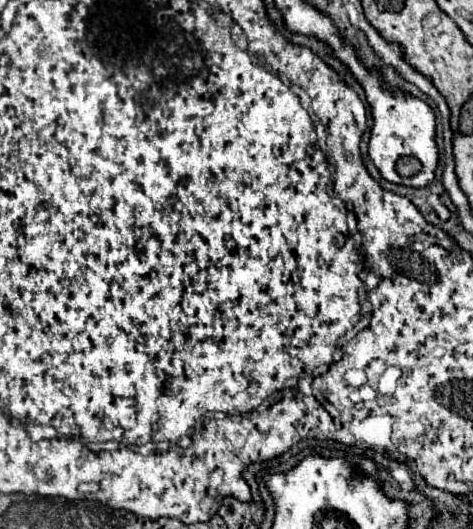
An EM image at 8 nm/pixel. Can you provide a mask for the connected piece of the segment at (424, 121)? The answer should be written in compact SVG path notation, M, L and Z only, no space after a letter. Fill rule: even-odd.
M346 41L342 45L336 45L336 53L344 53L340 61L344 61L350 69L350 73L362 83L362 87L366 89L368 95L368 103L372 107L372 119L374 119L374 127L370 133L370 157L374 161L374 165L380 169L382 177L388 179L390 183L398 183L398 185L406 185L406 187L428 187L434 181L436 169L438 169L438 145L436 145L436 117L434 111L430 109L430 105L422 99L404 95L404 93L386 93L382 91L382 77L378 73L378 69L368 69L362 65L362 61L358 59L356 51L352 45L348 45ZM408 157L408 167L396 167L398 159Z

